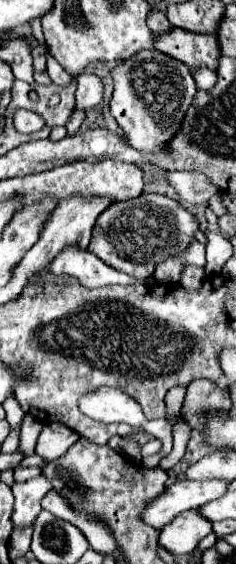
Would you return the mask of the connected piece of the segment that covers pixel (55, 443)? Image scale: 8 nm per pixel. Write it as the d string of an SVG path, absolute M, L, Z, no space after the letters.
M59 423L45 425L37 439L35 453L47 461L53 461L53 459L59 459L77 439L79 435L75 431L69 431L67 427L61 427Z

